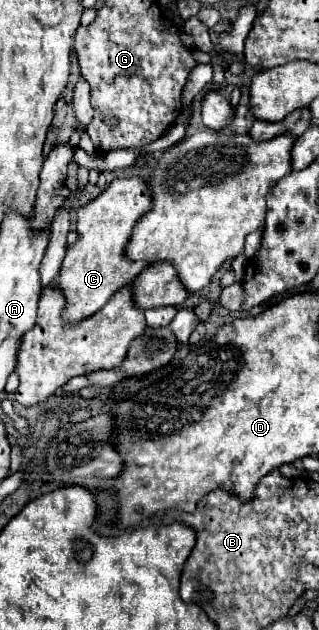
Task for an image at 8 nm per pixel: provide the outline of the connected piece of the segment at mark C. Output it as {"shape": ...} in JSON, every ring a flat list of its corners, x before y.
{"shape":[[120,178,114,180,98,198,78,208,76,232,78,240,66,248,66,256,60,268,60,278,54,288,62,290,66,306,62,318,66,322,78,322,94,312,98,312,112,294,130,284,146,266,146,262,124,260,124,248,130,240,136,220,150,210,148,184,140,178]]}

